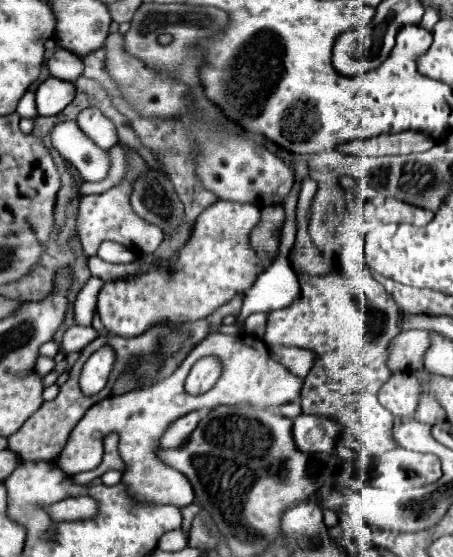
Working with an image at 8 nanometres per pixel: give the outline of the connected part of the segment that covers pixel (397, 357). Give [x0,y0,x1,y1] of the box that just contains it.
[388,329,430,374]

